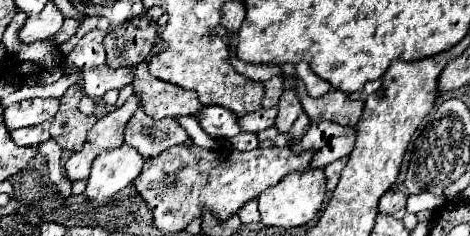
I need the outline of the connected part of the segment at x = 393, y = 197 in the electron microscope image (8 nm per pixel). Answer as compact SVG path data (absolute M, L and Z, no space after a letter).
M388 191L378 201L378 211L386 215L394 215L396 219L402 219L406 213L406 195L400 191Z

